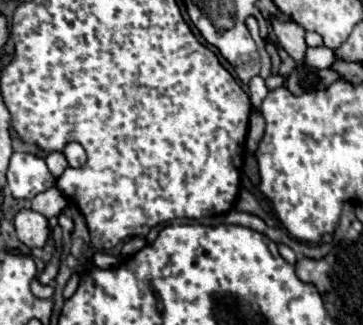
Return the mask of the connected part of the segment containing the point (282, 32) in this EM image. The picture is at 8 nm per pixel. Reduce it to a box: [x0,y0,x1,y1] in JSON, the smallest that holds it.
[269,16,307,64]

